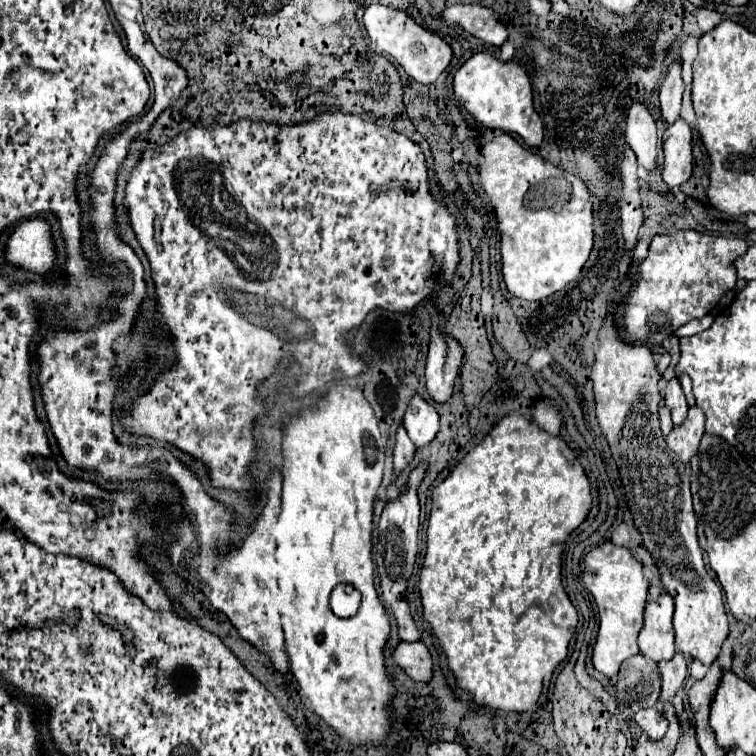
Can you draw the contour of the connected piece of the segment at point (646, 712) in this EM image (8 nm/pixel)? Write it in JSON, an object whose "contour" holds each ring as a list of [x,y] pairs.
{"contour":[[[654,707],[638,711],[638,713],[634,715],[634,719],[636,719],[636,723],[642,727],[642,731],[644,731],[650,739],[662,739],[664,733],[666,733],[666,729],[668,729],[666,717],[664,717],[660,711],[656,711]]]}

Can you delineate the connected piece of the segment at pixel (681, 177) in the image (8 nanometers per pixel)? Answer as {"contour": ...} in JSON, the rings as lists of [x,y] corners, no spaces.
{"contour":[[[680,117],[664,133],[662,177],[668,187],[678,187],[692,177],[692,129]]]}

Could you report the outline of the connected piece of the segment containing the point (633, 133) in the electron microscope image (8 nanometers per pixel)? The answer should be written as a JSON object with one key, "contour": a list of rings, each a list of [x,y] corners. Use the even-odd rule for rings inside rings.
{"contour":[[[634,103],[628,109],[626,143],[636,153],[640,167],[644,167],[646,171],[660,169],[656,151],[656,121],[642,103]]]}

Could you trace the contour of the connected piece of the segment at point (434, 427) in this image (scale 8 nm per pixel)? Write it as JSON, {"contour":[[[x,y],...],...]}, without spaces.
{"contour":[[[418,393],[412,397],[408,411],[404,415],[404,427],[408,431],[408,437],[416,447],[422,447],[434,439],[438,433],[438,411],[432,403],[428,403]]]}

